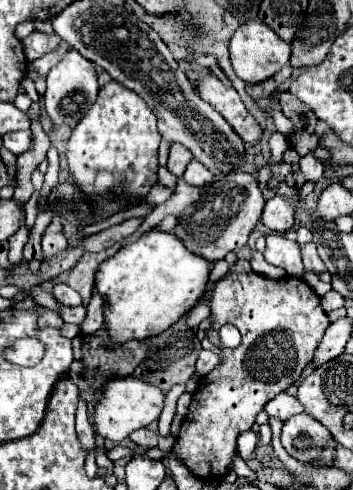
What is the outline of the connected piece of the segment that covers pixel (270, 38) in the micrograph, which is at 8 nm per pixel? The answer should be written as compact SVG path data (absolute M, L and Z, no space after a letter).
M253 19L241 25L233 33L229 43L229 53L237 77L241 77L245 83L259 83L273 77L283 65L289 63L291 47L283 39L279 39L279 35L275 35L275 31L271 31L271 27L267 27L263 21Z

